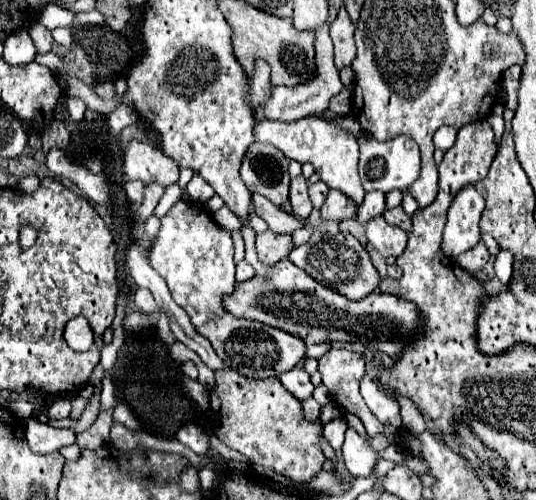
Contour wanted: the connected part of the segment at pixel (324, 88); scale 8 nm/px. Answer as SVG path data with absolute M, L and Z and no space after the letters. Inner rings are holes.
M324 27L322 31L314 31L316 37L316 73L308 83L300 83L294 87L274 87L272 97L268 99L268 103L264 103L264 107L256 109L256 119L272 119L272 121L296 121L300 117L308 117L308 115L320 115L328 109L328 103L334 95L338 95L342 91L342 81L338 77L338 69L334 65L334 47L332 47L332 39L328 33L328 27Z

